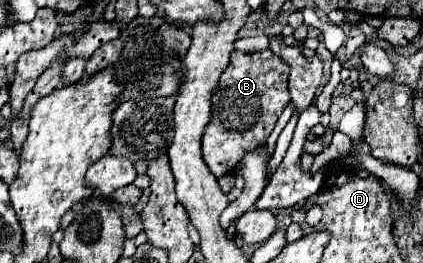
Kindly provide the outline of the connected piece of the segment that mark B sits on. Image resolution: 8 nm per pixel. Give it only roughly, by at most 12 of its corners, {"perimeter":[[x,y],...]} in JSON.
{"perimeter":[[232,51],[202,139],[216,177],[266,145],[290,65]]}

